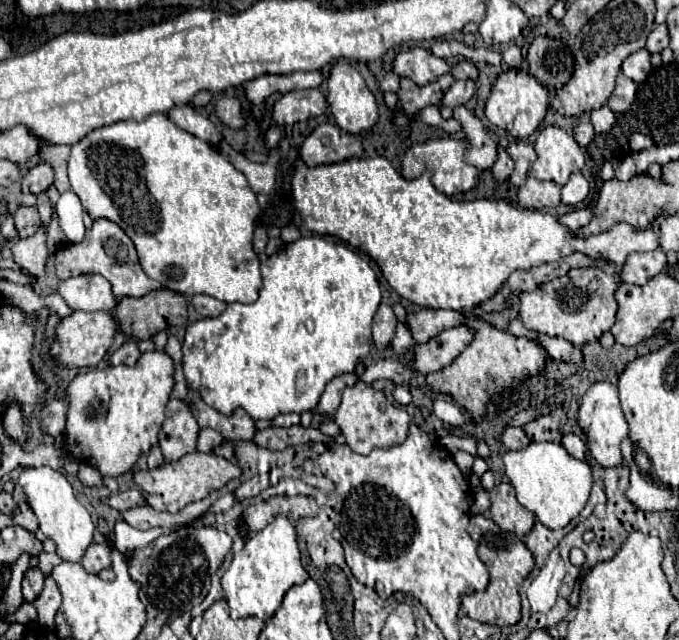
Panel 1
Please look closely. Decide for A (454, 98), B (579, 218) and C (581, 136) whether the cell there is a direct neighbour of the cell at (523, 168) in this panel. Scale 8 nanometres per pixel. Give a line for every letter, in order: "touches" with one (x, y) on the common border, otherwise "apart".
A: apart
B: apart
C: apart

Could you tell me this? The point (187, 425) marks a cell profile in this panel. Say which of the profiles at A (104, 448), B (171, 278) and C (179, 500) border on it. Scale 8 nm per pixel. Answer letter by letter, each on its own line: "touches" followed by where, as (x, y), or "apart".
A: touches (163, 420)
B: apart
C: touches (180, 457)

